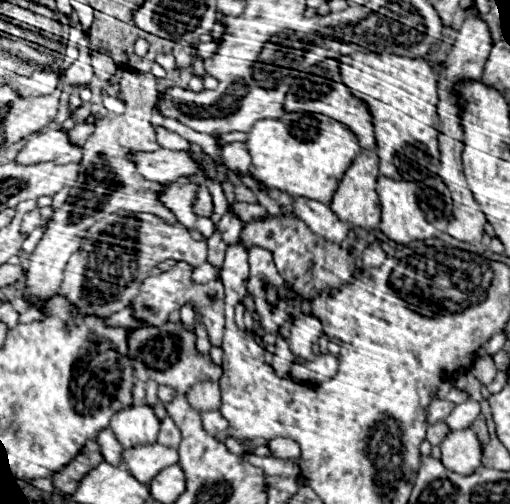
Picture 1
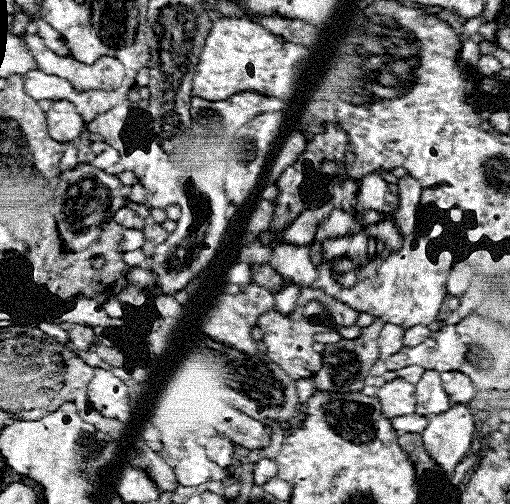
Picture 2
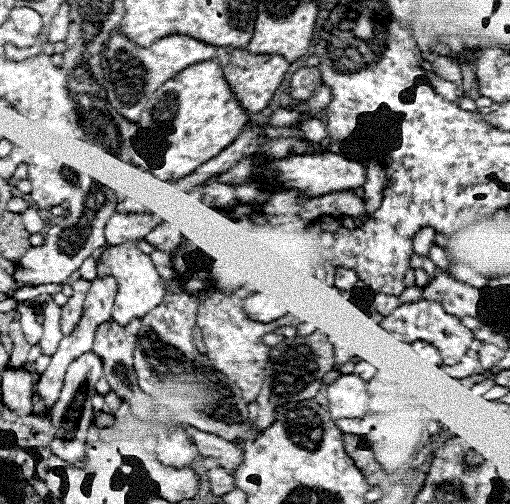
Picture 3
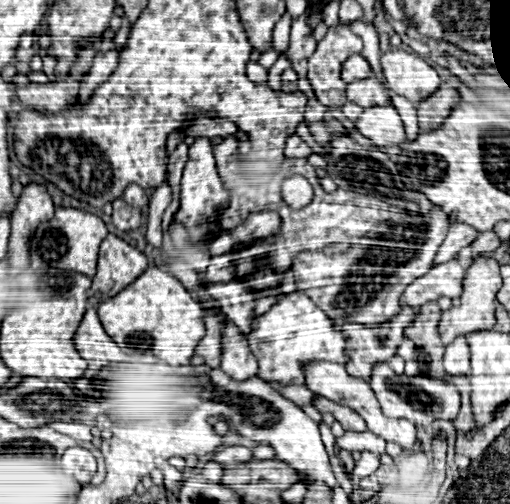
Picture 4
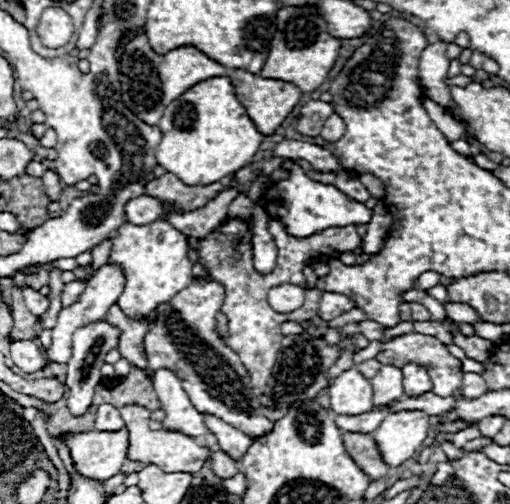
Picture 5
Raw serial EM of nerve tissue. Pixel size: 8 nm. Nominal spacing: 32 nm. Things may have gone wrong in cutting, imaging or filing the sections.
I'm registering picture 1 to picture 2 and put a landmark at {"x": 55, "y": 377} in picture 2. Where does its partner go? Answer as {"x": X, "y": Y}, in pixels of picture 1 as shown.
{"x": 32, "y": 68}

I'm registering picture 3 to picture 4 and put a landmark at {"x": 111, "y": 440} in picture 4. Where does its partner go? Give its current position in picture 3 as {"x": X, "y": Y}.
{"x": 51, "y": 67}

